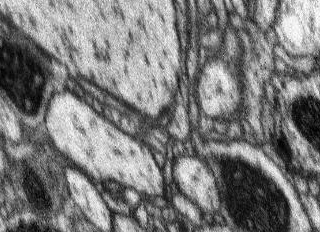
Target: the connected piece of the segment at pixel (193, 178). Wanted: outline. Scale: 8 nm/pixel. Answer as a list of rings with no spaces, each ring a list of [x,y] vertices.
[[[198,156],[171,159],[168,176],[175,191],[185,194],[203,213],[220,209],[220,192],[211,169]]]

